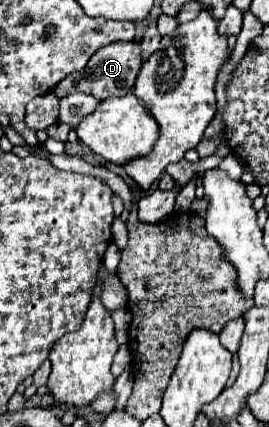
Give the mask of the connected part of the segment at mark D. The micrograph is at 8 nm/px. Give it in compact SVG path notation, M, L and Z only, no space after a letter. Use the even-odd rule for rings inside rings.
M112 42L104 48L100 48L90 58L90 62L84 66L84 70L74 72L74 74L66 76L62 82L58 82L58 86L54 86L54 90L52 90L52 94L56 98L62 98L66 94L84 92L84 94L92 94L98 100L106 100L110 96L122 96L134 86L134 80L140 72L140 66L142 66L142 60L140 60L138 42Z

